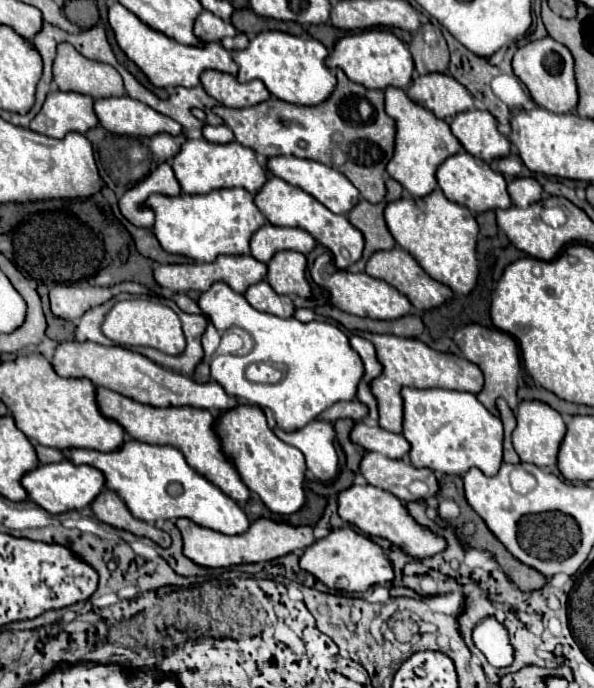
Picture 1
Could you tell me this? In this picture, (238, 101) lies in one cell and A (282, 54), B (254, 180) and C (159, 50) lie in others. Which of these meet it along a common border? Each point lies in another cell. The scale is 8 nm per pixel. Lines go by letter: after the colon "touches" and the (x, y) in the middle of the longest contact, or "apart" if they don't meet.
A: touches (253, 80)
B: apart
C: touches (218, 70)

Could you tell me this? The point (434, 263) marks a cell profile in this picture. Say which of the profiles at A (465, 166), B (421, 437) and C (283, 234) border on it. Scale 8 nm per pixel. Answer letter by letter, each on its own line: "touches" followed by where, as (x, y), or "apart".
A: touches (455, 201)
B: apart
C: apart

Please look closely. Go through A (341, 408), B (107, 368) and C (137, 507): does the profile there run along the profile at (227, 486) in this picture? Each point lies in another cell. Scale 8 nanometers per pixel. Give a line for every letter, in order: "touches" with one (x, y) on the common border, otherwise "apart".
A: apart
B: touches (154, 405)
C: touches (189, 465)

